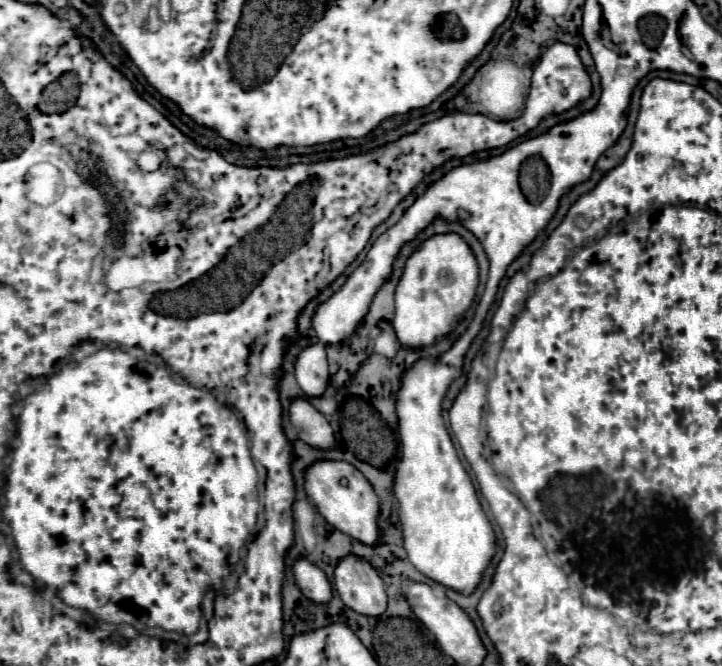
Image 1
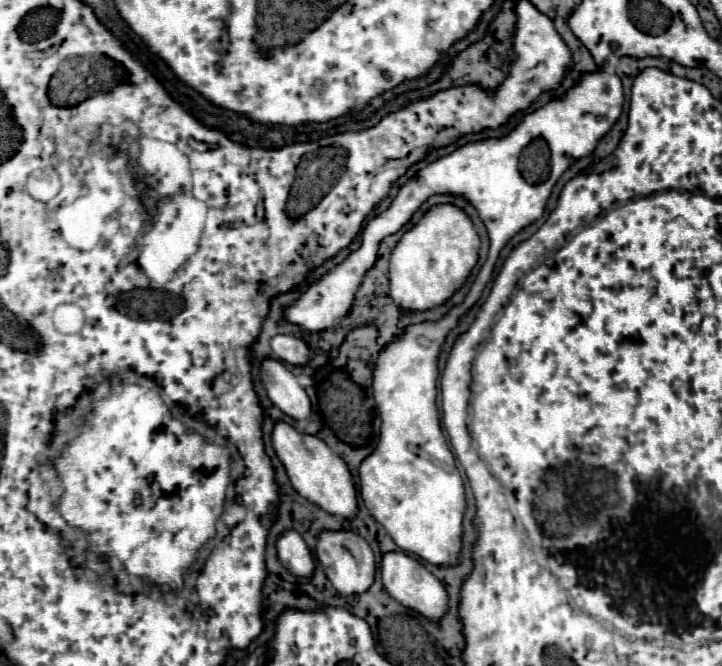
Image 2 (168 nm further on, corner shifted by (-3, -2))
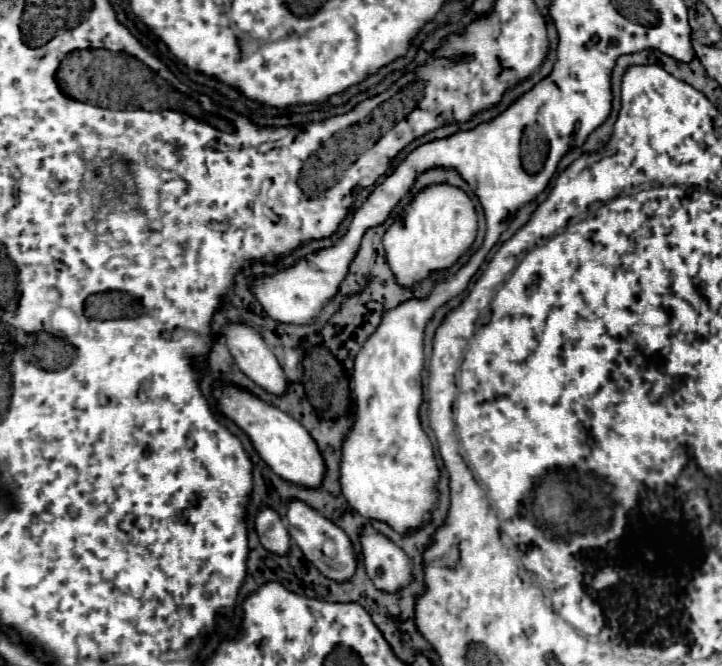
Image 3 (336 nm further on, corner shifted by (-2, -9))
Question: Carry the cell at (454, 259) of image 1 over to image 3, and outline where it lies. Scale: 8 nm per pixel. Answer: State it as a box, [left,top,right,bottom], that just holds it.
[382,184,478,286]

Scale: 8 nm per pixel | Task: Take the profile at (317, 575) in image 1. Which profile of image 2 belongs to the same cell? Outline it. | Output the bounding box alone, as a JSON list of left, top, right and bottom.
[277,531,315,577]

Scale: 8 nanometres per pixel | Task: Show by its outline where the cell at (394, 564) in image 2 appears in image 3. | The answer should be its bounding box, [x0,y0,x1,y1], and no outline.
[358,528,410,592]

